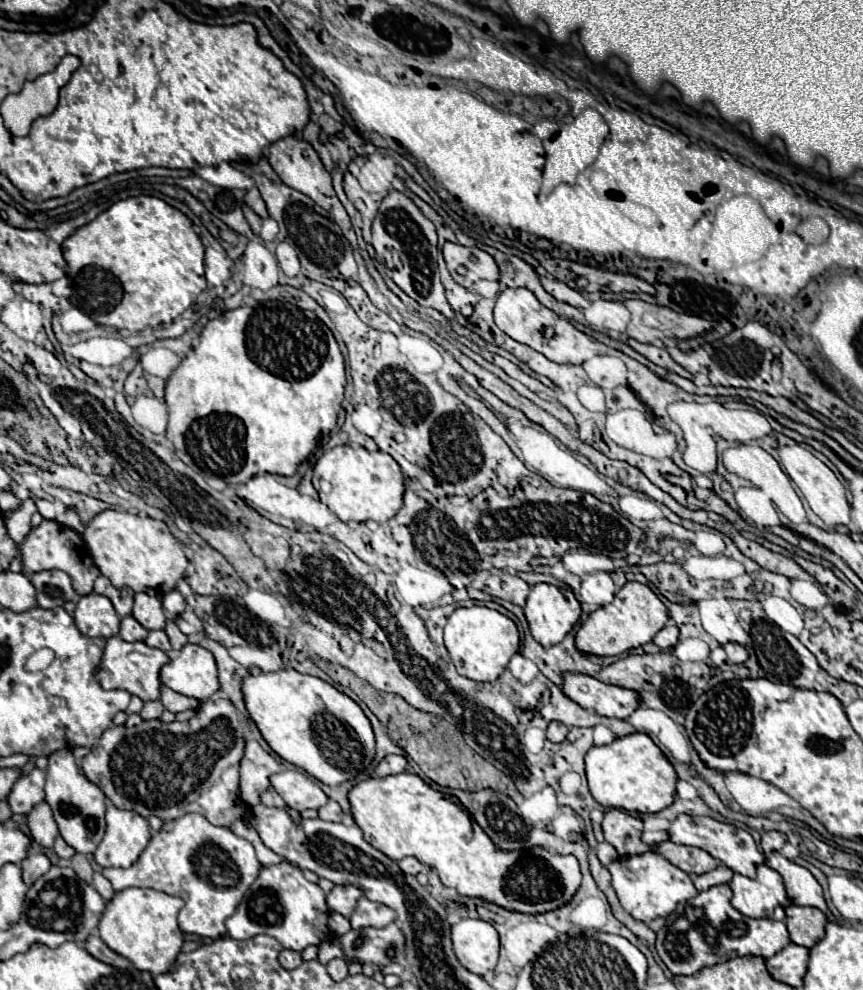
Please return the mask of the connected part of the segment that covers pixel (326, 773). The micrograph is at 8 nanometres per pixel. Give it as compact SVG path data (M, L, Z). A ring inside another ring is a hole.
M283 668L277 672L261 672L257 676L247 674L243 678L241 690L245 698L245 708L271 750L283 760L295 764L297 768L307 770L307 774L315 776L319 782L327 786L337 786L345 780L355 778L371 764L375 756L375 736L369 718L363 714L357 702L333 688L329 682L309 674L301 674L293 668Z

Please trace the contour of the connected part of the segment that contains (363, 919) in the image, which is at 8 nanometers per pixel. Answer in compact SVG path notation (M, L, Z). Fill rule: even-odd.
M365 896L357 902L357 908L349 918L351 928L367 928L367 926L379 928L379 926L387 926L393 920L397 920L395 910L391 910L389 906L383 906L379 902L371 902Z

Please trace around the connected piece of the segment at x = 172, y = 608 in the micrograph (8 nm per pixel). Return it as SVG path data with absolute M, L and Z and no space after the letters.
M171 590L163 596L163 606L167 614L181 614L185 610L185 598L181 596L179 590Z

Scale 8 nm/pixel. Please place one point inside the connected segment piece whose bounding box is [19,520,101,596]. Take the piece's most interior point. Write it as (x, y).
(51, 546)

